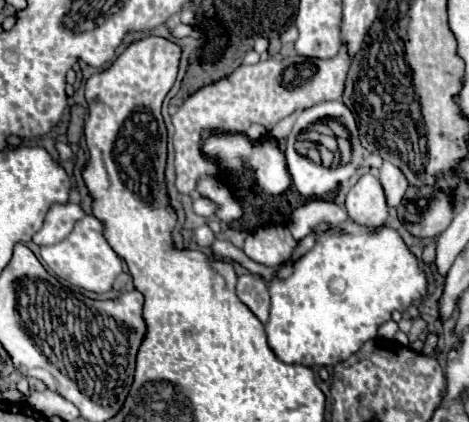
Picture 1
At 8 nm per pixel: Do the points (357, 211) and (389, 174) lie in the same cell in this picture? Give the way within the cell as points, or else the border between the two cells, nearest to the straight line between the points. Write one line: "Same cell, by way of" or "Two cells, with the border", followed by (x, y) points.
Two cells, with the border (377, 174), (380, 179), (382, 188), (384, 189), (385, 197), (389, 209), (391, 211)

